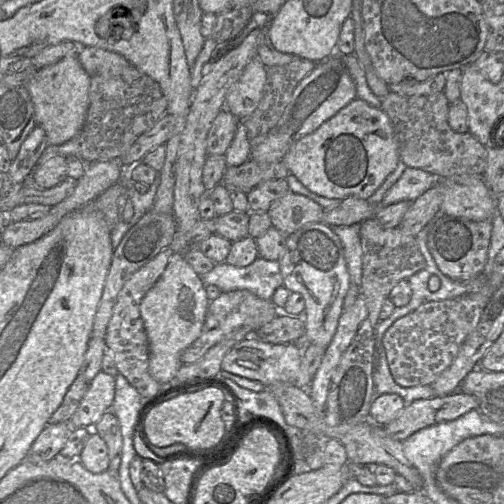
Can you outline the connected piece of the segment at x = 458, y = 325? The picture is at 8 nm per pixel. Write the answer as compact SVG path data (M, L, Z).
M480 292L431 301L393 323L382 343L393 379L402 387L431 385L454 361L466 337L478 325L490 297Z

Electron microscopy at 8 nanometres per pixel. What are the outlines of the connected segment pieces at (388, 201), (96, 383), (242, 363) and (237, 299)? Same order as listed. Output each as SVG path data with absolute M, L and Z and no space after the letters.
M406 167L399 180L383 197L380 207L386 207L401 201L413 202L439 179L422 169Z
M100 371L89 383L88 390L73 414L72 428L93 428L105 412L111 410L115 397L116 379Z
M247 337L234 345L224 356L222 371L262 383L265 387L273 383L288 383L299 388L308 388L313 377L301 367L301 344L272 344Z
M247 290L223 292L216 300L210 302L201 335L180 354L180 360L182 364L195 363L200 360L210 348L221 342L237 329L250 327L253 330L257 330L271 322L279 313L281 313L281 311L271 300L262 300Z

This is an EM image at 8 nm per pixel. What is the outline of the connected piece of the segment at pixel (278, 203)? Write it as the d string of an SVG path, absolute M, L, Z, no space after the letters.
M289 190L272 203L267 211L272 226L289 236L308 223L323 221L323 208L310 198Z

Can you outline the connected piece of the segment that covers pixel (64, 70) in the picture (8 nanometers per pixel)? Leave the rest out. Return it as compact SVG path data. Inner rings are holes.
M77 53L67 55L53 65L38 69L26 85L34 105L35 122L44 129L48 145L63 144L80 133L86 121L89 108L89 87L90 76L79 62Z

